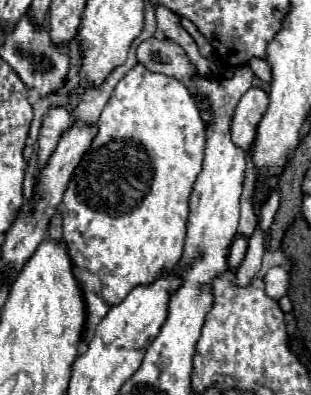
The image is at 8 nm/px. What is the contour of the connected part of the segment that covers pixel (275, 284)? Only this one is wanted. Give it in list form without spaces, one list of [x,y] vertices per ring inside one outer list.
[[[272,267],[266,275],[266,295],[272,299],[282,299],[288,293],[290,275],[284,267]]]

